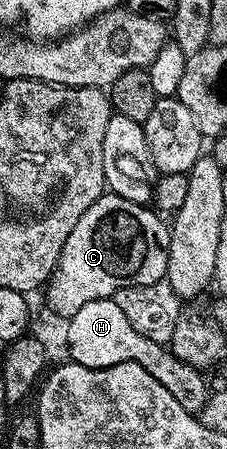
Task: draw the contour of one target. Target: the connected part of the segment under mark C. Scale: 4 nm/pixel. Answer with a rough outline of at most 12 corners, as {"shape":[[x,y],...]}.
{"shape":[[110,191],[47,281],[50,310],[165,278],[169,224]]}

